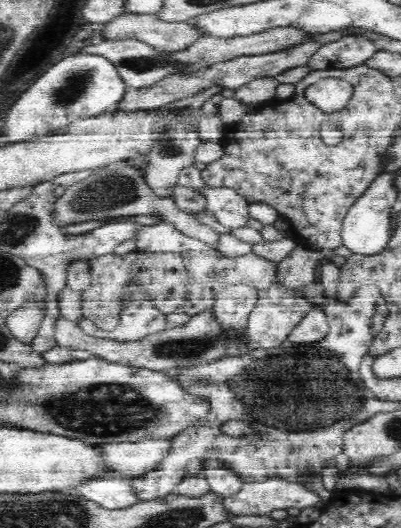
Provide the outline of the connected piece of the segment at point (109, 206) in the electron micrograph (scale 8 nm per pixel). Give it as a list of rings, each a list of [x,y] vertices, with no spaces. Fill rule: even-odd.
[[[117,163],[97,168],[79,181],[66,186],[63,195],[56,197],[52,203],[52,212],[48,219],[55,230],[69,225],[87,223],[87,221],[114,221],[117,217],[132,215],[156,215],[169,222],[179,233],[202,241],[209,249],[219,249],[221,233],[211,225],[199,222],[197,218],[177,209],[176,203],[169,197],[162,198],[145,180],[145,172],[139,167],[131,167],[126,163]]]

